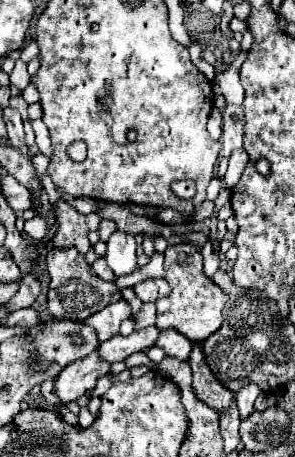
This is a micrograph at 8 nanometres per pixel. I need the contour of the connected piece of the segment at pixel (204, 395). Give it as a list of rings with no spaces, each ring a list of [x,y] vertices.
[[[199,343],[193,347],[193,353],[189,357],[189,365],[193,371],[193,393],[195,393],[195,397],[201,403],[205,403],[207,407],[215,409],[217,413],[229,409],[229,405],[233,401],[233,393],[229,389],[225,389],[213,377],[213,373],[209,373],[209,367],[205,365],[205,361],[201,357]]]

